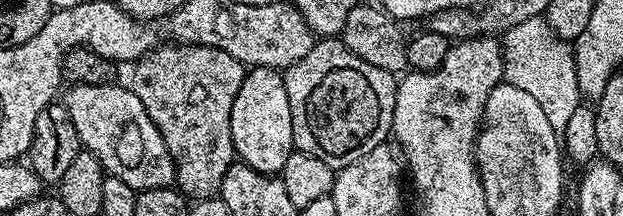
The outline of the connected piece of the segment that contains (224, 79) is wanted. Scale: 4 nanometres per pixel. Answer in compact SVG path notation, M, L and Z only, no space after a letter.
M157 45L131 67L130 88L138 100L142 100L142 108L146 108L150 120L154 120L170 152L179 193L189 200L215 198L222 188L222 176L226 176L226 168L230 168L236 158L234 140L230 136L230 112L234 108L234 96L238 96L238 88L242 88L246 67L243 62L234 60L230 52L222 52L218 48L167 45Z

